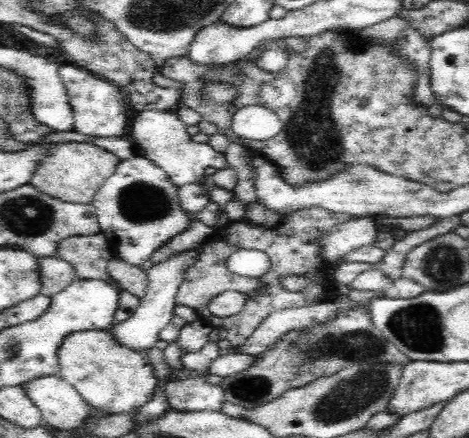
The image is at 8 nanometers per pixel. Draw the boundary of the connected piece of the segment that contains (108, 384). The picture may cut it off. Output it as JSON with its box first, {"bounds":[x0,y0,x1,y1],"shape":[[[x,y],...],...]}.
{"bounds":[58,329,164,414],"shape":[[[111,329],[79,330],[61,342],[58,350],[58,374],[85,399],[93,410],[121,414],[144,405],[157,392],[163,391],[164,381],[153,374],[145,355],[120,344]]]}

